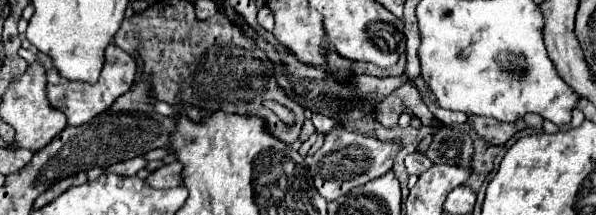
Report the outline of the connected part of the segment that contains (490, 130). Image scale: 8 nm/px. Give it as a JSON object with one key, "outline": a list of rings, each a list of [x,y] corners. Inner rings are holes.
{"outline":[[[528,115],[522,117],[520,121],[514,123],[502,123],[490,117],[468,117],[470,127],[490,145],[504,145],[514,133],[530,127],[530,129],[540,129],[542,127],[542,117]]]}

